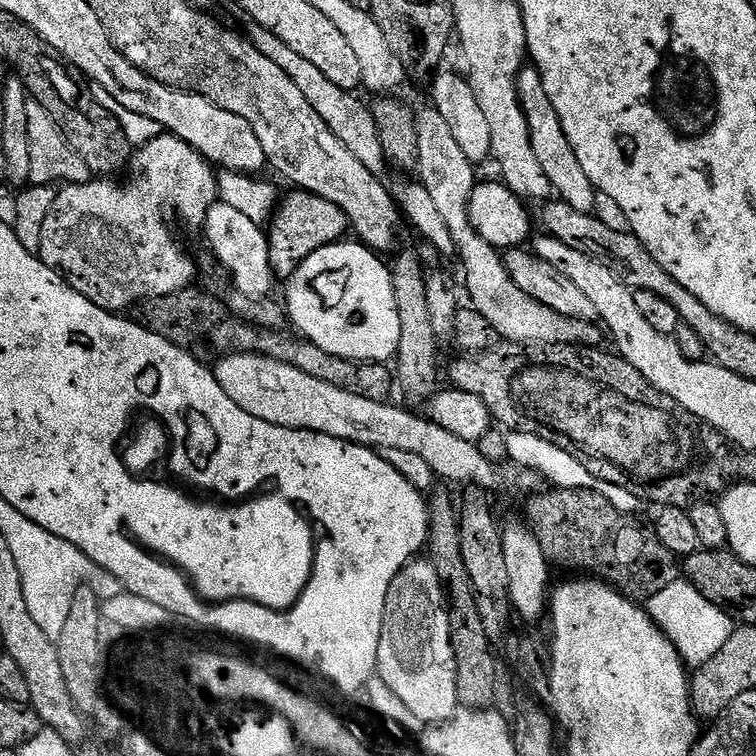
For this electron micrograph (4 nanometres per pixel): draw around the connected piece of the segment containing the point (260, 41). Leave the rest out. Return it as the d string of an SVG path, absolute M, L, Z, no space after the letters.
M248 20L246 26L246 38L257 50L266 54L266 58L270 58L274 66L279 66L286 78L294 82L294 86L298 86L298 91L305 96L306 102L310 102L310 106L318 113L318 118L322 118L322 122L330 126L334 138L338 138L338 142L342 142L342 146L346 146L346 150L350 150L350 154L354 154L354 158L358 158L358 162L362 162L362 166L366 166L370 174L387 177L390 165L384 158L382 138L378 138L378 126L374 122L371 107L367 103L363 104L356 92L347 92L342 86L334 86L334 82L330 82L330 78L326 78L326 74L322 74L322 70L318 70L314 62L302 58L302 54L297 54L290 46L286 46L286 42L278 38L278 34L270 34L266 26L254 20Z

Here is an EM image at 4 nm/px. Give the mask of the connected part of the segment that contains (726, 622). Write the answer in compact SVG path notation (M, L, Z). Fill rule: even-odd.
M687 582L671 584L666 586L666 590L654 594L654 598L646 602L646 611L664 631L666 638L670 638L670 642L688 666L710 662L710 658L714 658L714 654L718 654L718 650L726 646L726 638L730 638L734 627L732 617L714 606L714 602L710 602L693 584Z

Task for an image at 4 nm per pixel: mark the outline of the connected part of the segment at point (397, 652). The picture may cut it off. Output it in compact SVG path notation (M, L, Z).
M413 558L405 568L394 578L394 582L390 582L390 590L386 594L386 610L382 618L382 634L380 641L376 647L376 672L382 681L390 686L390 690L394 692L402 700L403 705L407 707L415 715L420 718L427 726L439 726L446 720L451 720L458 711L458 701L456 698L456 659L454 658L454 646L452 645L452 618L450 615L450 605L448 597L444 591L444 585L438 578L438 570L434 570L431 559Z

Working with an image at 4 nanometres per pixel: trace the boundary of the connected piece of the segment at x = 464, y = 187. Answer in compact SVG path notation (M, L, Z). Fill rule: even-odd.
M426 102L421 108L415 109L416 125L418 126L418 154L420 155L420 163L418 165L419 183L426 186L426 190L430 190L430 198L434 198L434 203L442 218L446 218L446 226L450 226L450 234L454 237L456 253L459 259L464 259L464 276L468 279L468 288L466 284L466 296L470 299L471 307L478 310L478 314L482 314L482 318L486 318L490 322L490 326L494 326L497 337L501 341L511 342L514 344L578 344L581 346L596 346L601 342L601 329L590 320L575 320L570 316L563 316L554 310L550 310L550 306L542 306L542 302L534 302L534 298L530 298L526 294L522 294L522 290L518 290L518 286L514 286L514 282L510 278L510 274L504 265L504 257L494 246L490 246L490 242L486 242L486 238L482 238L482 234L478 234L478 230L474 230L474 226L470 222L470 198L472 192L476 189L478 177L476 177L477 165L466 158L462 154L461 147L458 146L457 139L454 138L453 131L450 130L449 123L436 107Z

